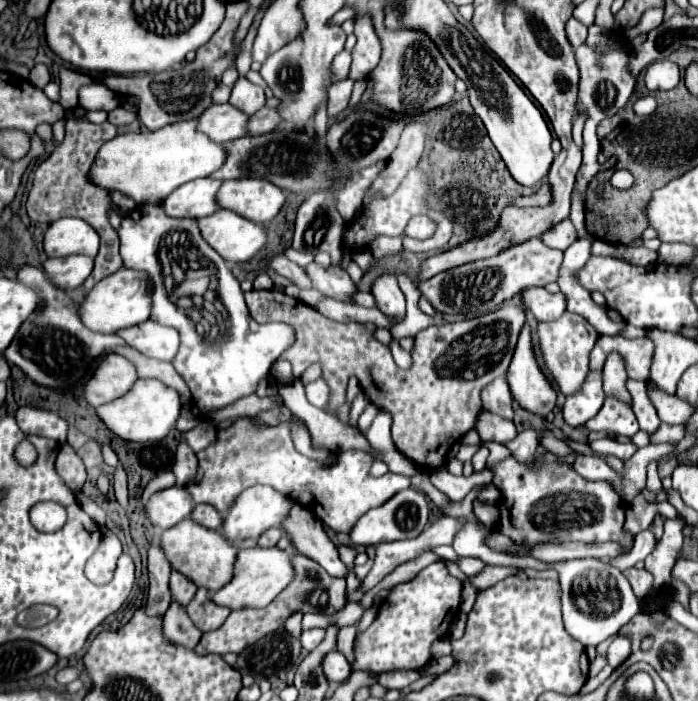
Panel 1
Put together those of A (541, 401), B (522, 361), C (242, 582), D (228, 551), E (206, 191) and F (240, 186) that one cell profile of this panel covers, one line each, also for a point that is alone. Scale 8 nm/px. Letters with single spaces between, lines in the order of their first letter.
A B
C
D
E
F

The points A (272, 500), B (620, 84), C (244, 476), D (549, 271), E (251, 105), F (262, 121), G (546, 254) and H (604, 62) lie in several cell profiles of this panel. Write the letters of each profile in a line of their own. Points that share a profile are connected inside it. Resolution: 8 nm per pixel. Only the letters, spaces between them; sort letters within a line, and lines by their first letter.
A
B H
C
D G
E
F

